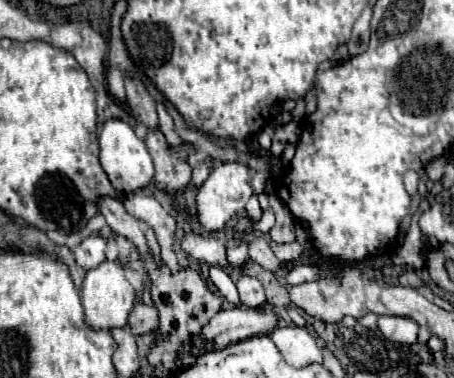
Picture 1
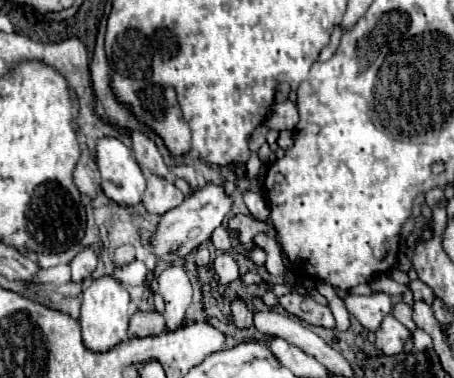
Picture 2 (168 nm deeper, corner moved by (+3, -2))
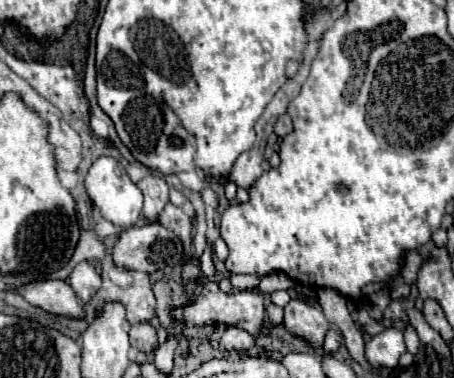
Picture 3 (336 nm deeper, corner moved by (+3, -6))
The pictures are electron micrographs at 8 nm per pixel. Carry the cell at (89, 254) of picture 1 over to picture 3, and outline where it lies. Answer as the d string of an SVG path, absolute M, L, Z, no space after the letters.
M88 262L78 264L78 266L72 270L72 274L70 274L70 286L74 288L76 296L78 296L80 300L84 300L84 302L88 302L88 300L98 292L100 284L102 284L100 274L98 274Z

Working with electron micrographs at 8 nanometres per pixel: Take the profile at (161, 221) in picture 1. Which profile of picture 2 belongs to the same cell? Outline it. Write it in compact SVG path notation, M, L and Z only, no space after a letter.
M166 268L158 278L158 290L166 302L166 328L176 330L184 322L192 302L192 286L184 268Z

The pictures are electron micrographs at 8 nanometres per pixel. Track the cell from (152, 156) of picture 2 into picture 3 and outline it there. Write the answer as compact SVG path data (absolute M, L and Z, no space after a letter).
M146 176L144 180L138 182L138 188L144 194L144 210L142 214L146 216L148 222L158 222L160 212L168 204L168 184L160 176Z

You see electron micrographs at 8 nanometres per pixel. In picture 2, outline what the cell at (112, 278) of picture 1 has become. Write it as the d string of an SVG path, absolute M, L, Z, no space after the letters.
M102 276L92 280L92 284L82 292L82 314L80 314L80 326L82 326L82 338L86 348L94 352L106 352L112 346L126 340L128 334L128 304L130 294L122 282L118 282L112 276Z

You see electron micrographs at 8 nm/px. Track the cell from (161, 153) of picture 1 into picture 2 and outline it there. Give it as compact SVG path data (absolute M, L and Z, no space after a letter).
M148 170L144 172L144 176L146 176L146 182L148 182L148 188L144 192L142 202L144 202L144 206L150 214L166 214L168 210L182 204L184 194L174 186L172 180L156 176Z

